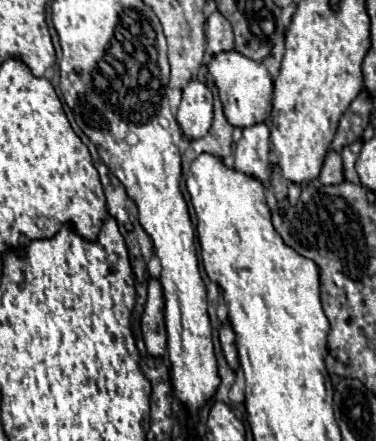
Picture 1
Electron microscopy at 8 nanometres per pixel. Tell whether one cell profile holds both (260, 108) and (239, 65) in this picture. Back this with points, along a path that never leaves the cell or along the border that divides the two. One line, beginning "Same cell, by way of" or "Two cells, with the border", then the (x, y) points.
Same cell, by way of (242, 88)

